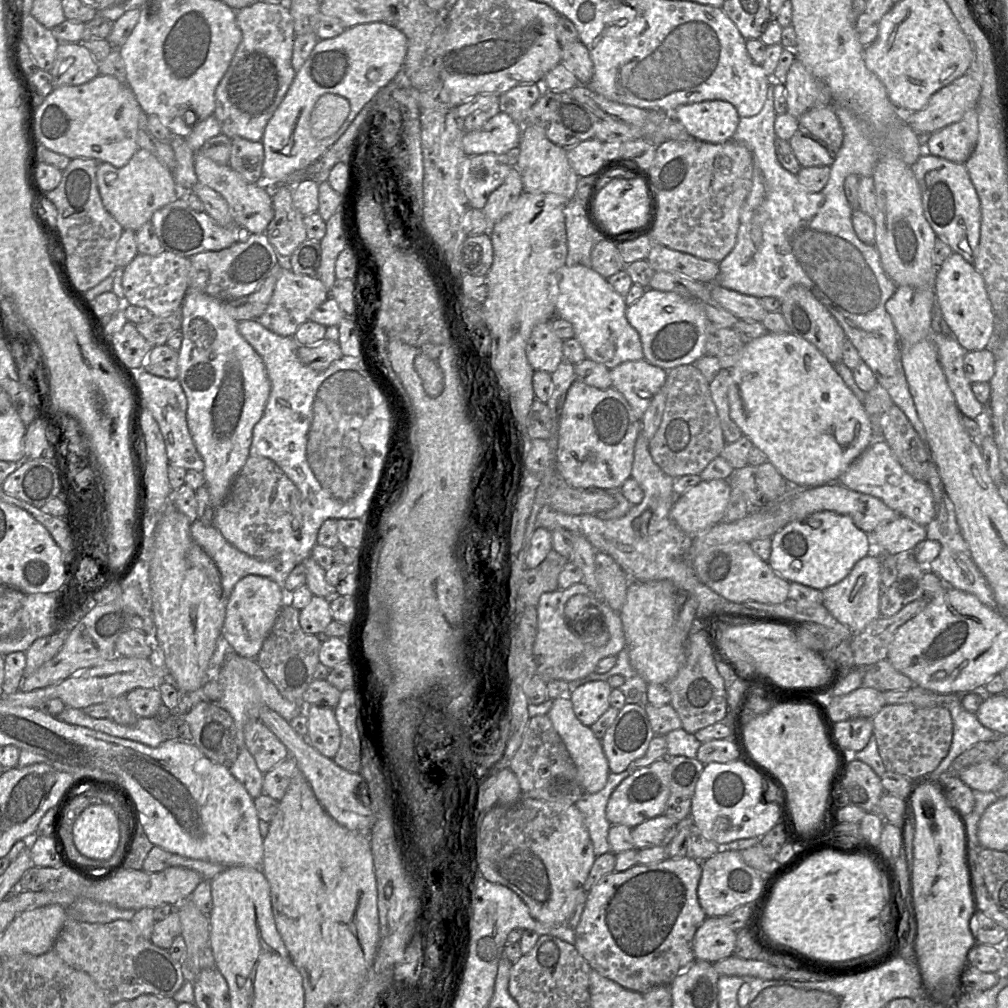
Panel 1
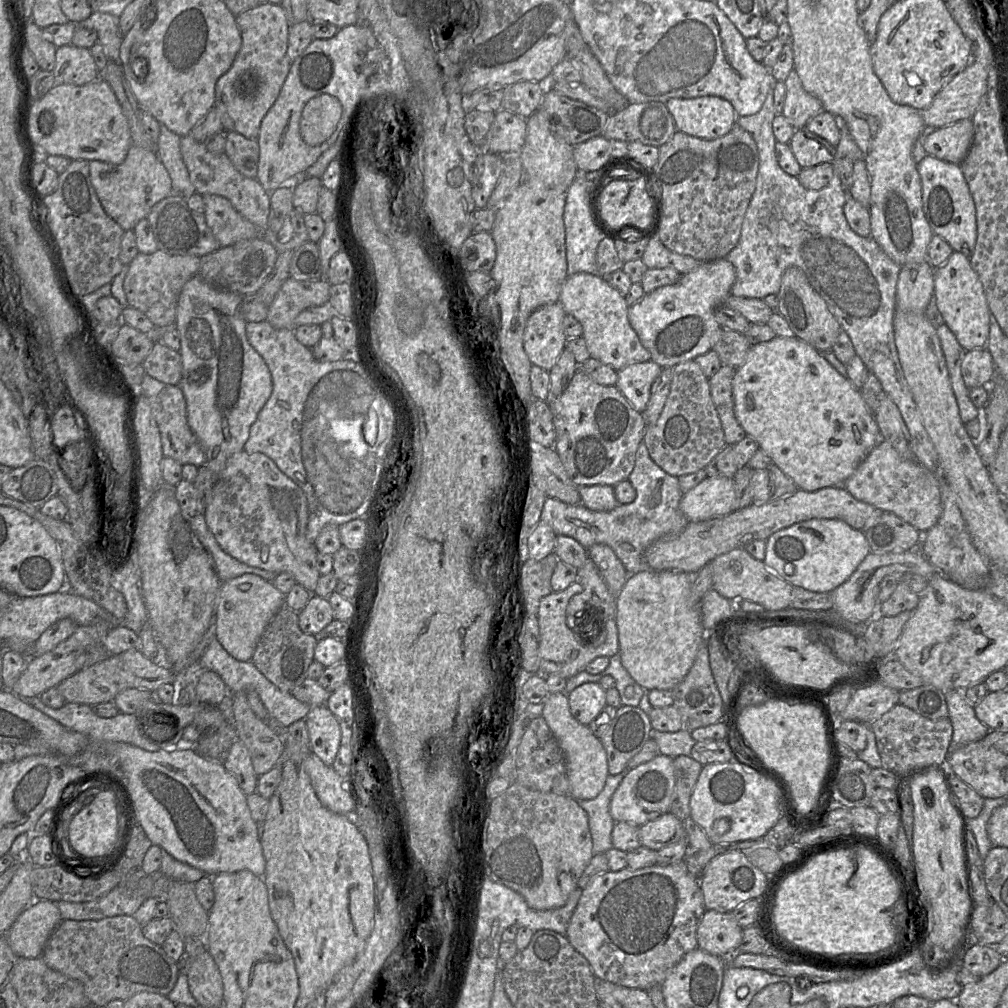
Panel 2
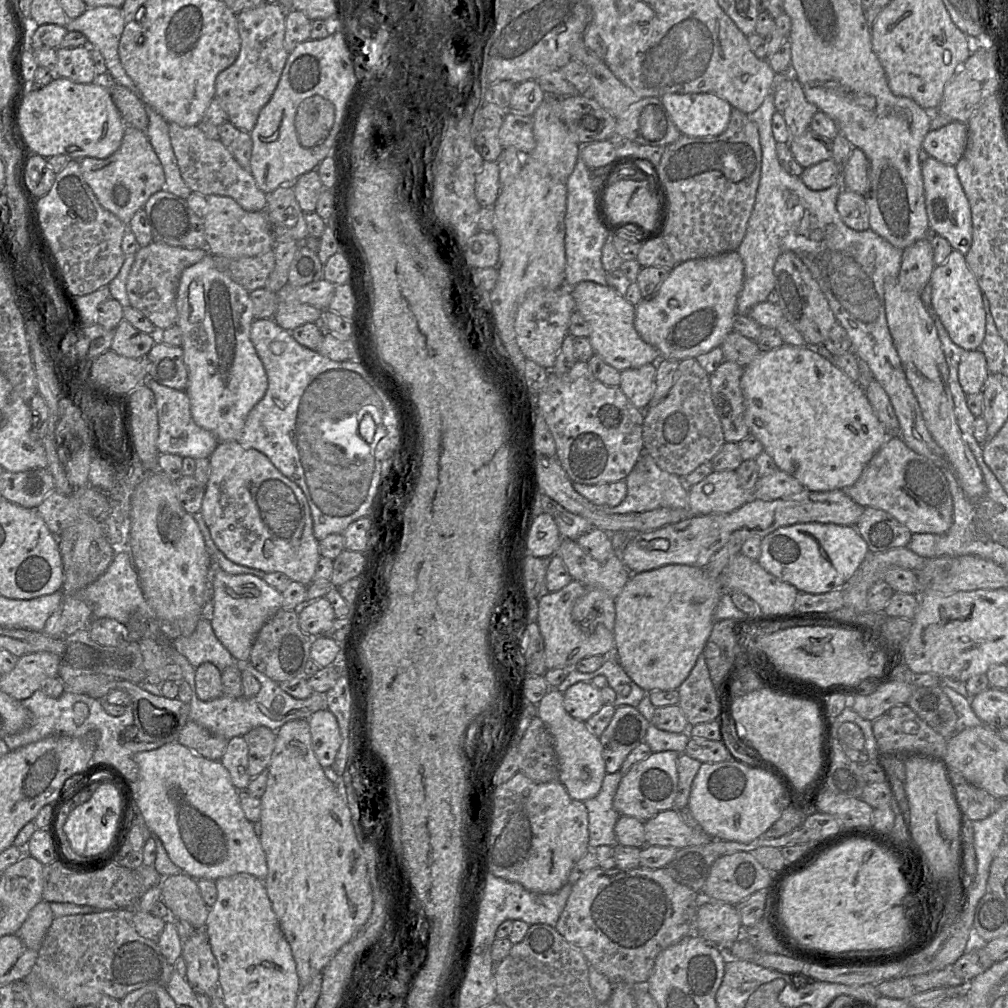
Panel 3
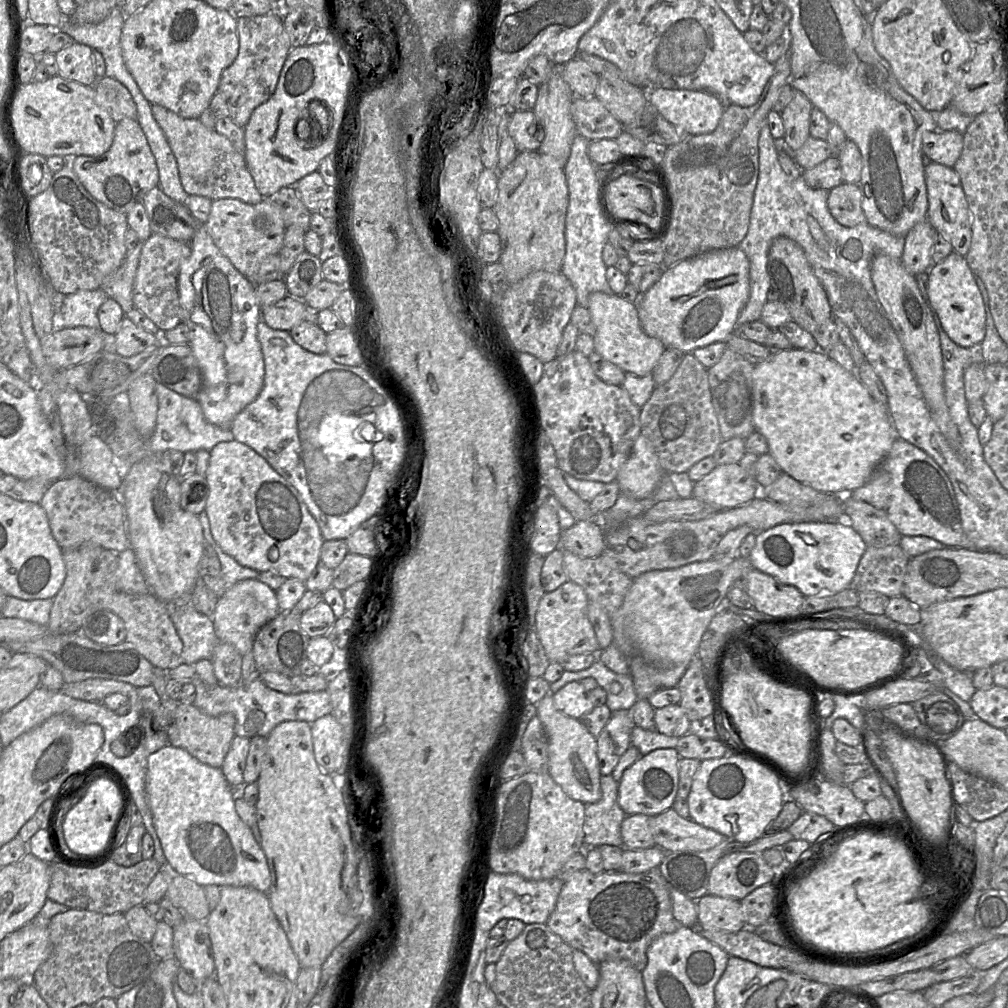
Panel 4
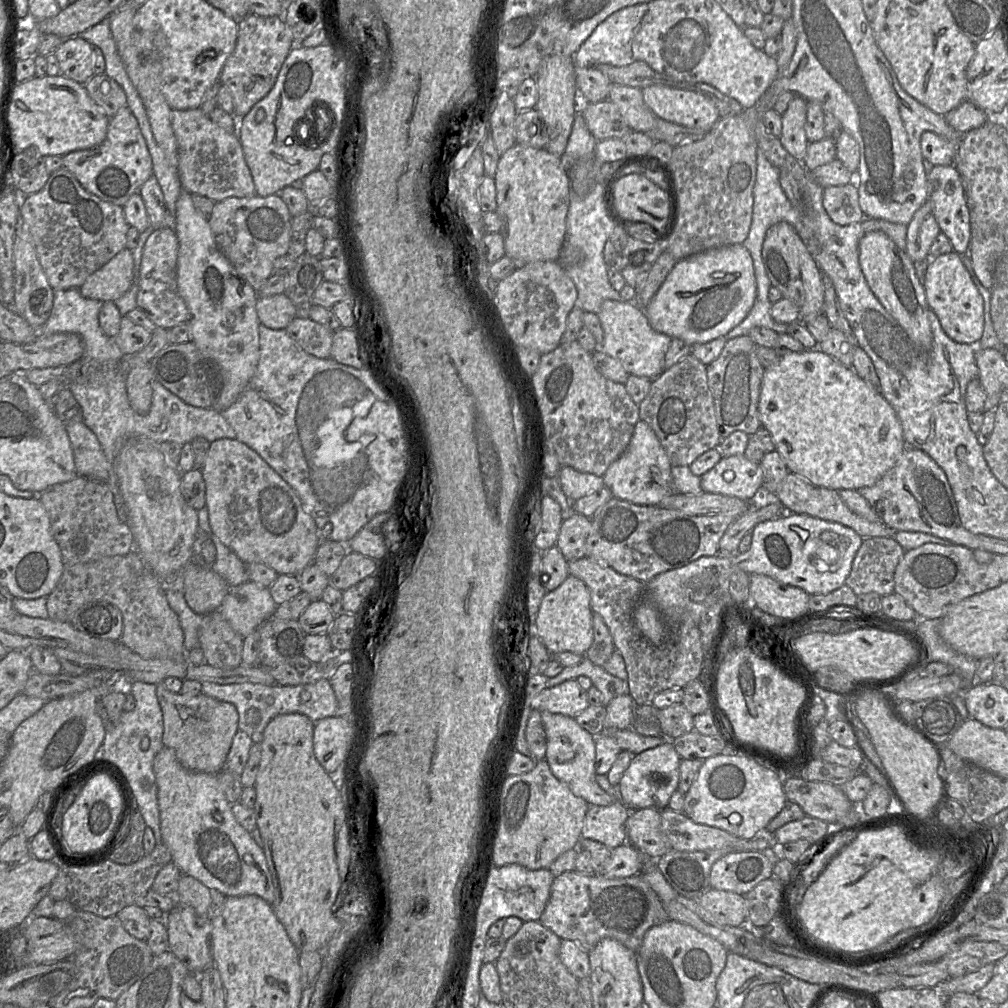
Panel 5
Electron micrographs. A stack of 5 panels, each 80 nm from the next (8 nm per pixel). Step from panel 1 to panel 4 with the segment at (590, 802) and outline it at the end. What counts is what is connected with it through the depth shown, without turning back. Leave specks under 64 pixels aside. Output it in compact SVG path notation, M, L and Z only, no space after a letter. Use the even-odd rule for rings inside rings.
M601 775L600 786L601 799L596 803L585 804L584 845L621 847L621 823L626 814L618 804L618 782L611 775Z

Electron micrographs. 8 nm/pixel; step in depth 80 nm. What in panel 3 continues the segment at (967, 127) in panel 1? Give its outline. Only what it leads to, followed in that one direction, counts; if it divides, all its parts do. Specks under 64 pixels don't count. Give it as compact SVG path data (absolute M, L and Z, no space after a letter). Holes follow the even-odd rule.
M952 121L939 129L930 130L923 139L922 147L929 156L955 166L962 158L967 142L967 124Z

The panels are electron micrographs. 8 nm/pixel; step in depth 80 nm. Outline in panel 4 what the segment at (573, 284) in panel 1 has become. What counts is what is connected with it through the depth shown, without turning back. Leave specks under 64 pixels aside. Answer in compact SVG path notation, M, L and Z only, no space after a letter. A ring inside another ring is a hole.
M592 292L588 296L587 309L596 328L593 336L595 352L625 373L639 376L652 373L666 347L659 339L643 332L637 304L627 302L620 295Z

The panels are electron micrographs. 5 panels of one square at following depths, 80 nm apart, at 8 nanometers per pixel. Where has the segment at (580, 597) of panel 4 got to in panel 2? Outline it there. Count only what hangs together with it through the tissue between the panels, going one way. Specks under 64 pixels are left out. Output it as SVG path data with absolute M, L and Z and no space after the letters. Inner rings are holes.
M577 579L566 589L554 592L544 596L540 600L539 611L537 613L539 624L539 673L543 676L549 674L558 674L565 679L568 679L577 673L585 670L587 664L599 656L611 657L619 652L618 628L615 618L605 617L606 621L598 623L600 633L604 628L606 629L606 639L599 646L592 646L584 640L584 636L575 632L568 626L566 620L566 607L569 600L575 594L583 591L583 586Z

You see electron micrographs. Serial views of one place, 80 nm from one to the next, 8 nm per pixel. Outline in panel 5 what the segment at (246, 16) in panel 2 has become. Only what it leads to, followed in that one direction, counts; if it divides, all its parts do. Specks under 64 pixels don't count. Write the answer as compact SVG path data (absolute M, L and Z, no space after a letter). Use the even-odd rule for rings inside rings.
M249 13L237 21L236 46L225 62L219 80L231 92L233 114L242 118L273 88L283 62L294 47L294 39L283 16L263 17Z

